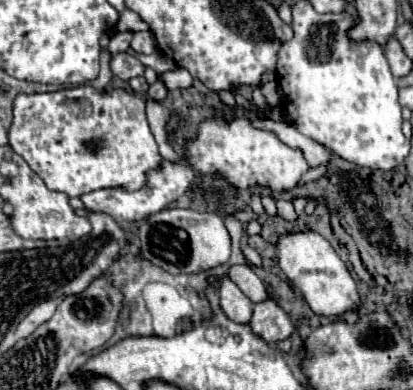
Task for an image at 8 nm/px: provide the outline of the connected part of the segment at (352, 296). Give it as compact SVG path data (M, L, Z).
M296 232L284 234L276 246L278 262L282 272L288 276L290 284L298 288L308 302L308 306L318 316L344 316L348 312L358 312L360 294L356 288L356 280L348 272L346 264L334 252L328 240L324 240L318 232Z

